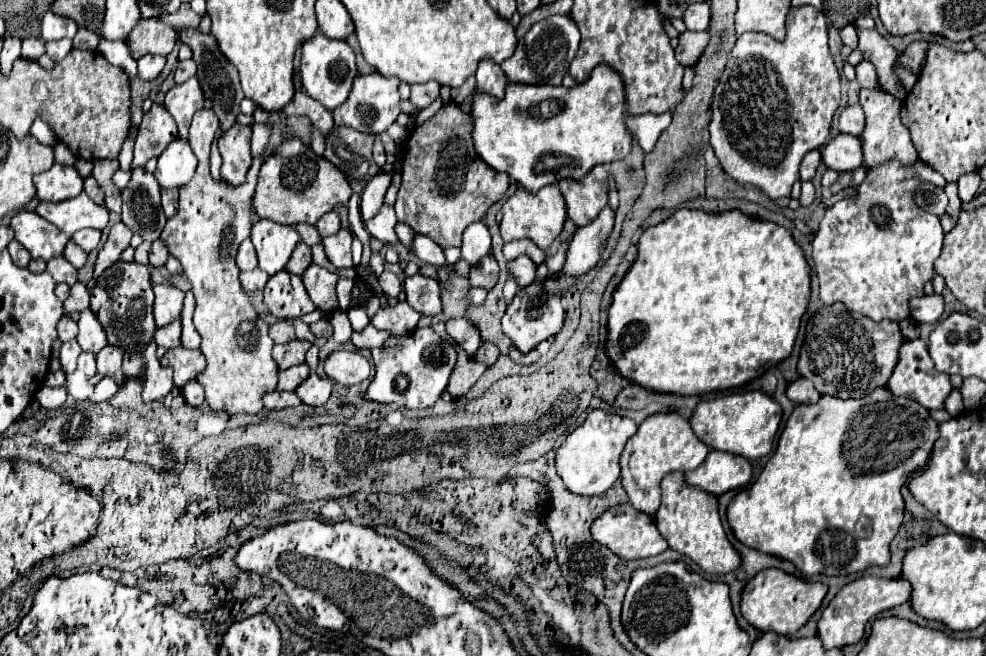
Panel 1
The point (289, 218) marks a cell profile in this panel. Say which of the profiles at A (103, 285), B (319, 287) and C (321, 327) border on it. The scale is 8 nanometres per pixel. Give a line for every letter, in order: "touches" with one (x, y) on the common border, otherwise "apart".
A: apart
B: apart
C: apart

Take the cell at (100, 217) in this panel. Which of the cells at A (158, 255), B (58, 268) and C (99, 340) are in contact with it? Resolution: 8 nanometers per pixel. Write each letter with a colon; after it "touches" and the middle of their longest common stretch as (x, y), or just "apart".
A: apart
B: apart
C: apart

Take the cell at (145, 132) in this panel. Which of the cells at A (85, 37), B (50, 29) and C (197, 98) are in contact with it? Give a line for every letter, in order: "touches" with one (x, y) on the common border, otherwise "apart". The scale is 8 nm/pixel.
A: apart
B: apart
C: touches (172, 118)

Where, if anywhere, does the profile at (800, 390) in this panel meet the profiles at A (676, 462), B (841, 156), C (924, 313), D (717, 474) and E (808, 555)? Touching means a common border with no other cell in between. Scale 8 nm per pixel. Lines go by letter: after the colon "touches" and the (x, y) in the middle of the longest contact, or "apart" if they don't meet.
A: apart
B: apart
C: apart
D: apart
E: touches (810, 404)

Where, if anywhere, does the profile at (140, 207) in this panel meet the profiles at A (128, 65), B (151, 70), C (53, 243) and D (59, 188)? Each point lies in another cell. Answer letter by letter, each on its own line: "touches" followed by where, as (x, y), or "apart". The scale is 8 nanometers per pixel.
A: apart
B: apart
C: apart
D: apart

